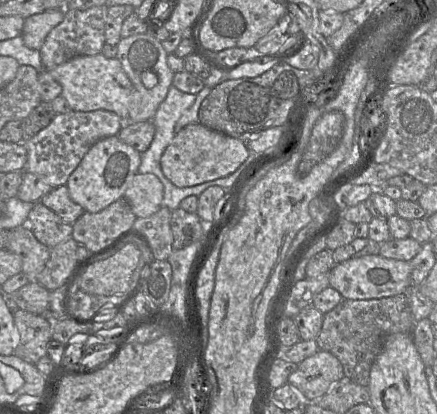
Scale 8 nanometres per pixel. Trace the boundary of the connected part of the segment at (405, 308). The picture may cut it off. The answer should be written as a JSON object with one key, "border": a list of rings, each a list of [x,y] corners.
{"border":[[[408,292],[380,299],[342,299],[336,307],[323,315],[322,327],[315,341],[320,350],[330,352],[339,360],[346,378],[355,384],[368,387],[372,364],[382,350],[387,338],[397,333],[412,333],[415,324]]]}

